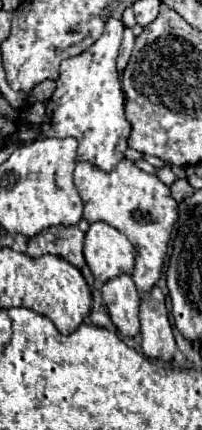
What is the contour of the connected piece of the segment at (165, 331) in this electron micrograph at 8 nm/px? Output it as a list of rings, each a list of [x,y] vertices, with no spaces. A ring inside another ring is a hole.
[[[155,285],[149,293],[143,293],[139,305],[141,321],[141,349],[147,357],[171,361],[175,353],[175,339],[167,319],[165,297]]]

